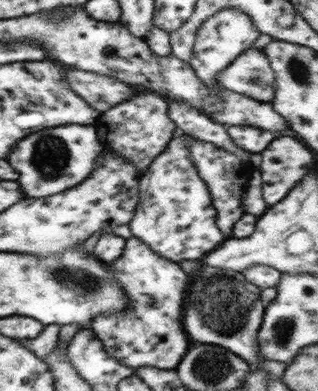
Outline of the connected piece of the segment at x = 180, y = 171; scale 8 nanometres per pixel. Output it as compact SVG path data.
M177 129L174 137L167 147L139 180L139 203L134 209L134 216L129 222L129 228L133 237L144 241L154 252L160 256L179 263L184 260L196 260L214 248L224 240L224 234L216 228L216 209L212 208L212 199L206 183L200 178L192 160L190 159L188 145L196 138L186 135L184 131Z

